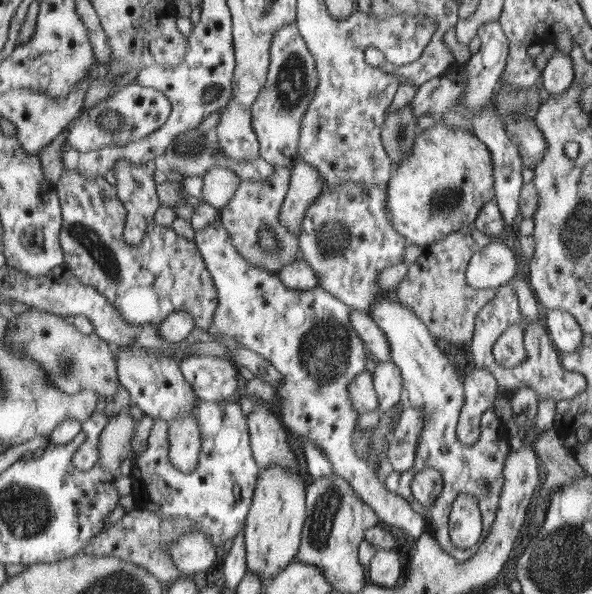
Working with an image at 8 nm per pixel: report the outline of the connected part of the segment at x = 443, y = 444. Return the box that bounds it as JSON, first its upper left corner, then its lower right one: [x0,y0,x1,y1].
[370,297,509,562]

